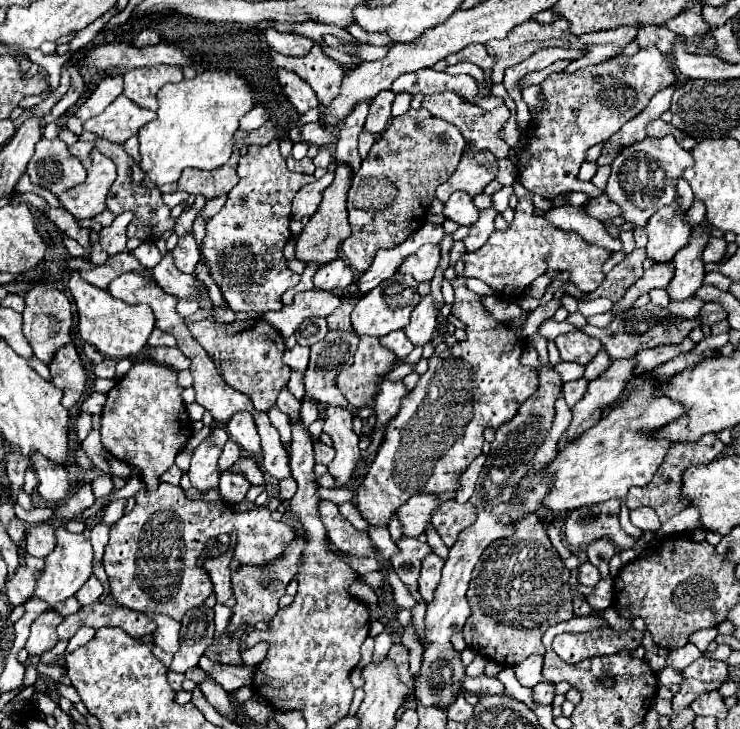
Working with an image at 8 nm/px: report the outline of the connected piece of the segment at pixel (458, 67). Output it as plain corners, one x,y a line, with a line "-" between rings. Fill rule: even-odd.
458,63
453,66
448,66
444,71
450,75
469,74
476,79
480,87
485,89
491,89
493,85
491,82
485,81
483,70
472,63

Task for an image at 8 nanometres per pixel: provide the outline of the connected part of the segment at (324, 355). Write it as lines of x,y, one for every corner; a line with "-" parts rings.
327,332
327,336
323,340
319,340
317,344
311,346
311,358
309,358
309,368
305,372
305,392
307,398
319,400
319,402
329,402
335,406
349,406
349,402
343,398
343,394
337,390
335,386
335,376
353,366
353,354
357,350
357,342
359,336
351,334
351,332

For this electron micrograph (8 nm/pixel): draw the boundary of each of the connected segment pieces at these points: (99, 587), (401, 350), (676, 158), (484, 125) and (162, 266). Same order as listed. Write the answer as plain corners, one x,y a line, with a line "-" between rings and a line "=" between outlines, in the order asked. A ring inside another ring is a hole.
91,576
91,578
83,584
83,590
79,590
79,594
75,594
75,596
77,596
77,600
79,600
83,606
87,606
87,604
97,602
101,594
103,594
103,584
101,584
95,576
=
395,330
393,334
383,336
381,342
383,342
383,346
387,346
389,350
393,350
393,352
397,354
397,358
401,358
401,360
413,350
413,344
411,344
411,340
407,338
407,334
405,334
403,330
=
671,134
663,138
647,136
645,140
625,146
621,154
613,160
605,194
609,196
611,202
615,202
621,208
625,222
631,222
635,228
643,228
651,214
655,214
661,206
673,202
673,196
677,194
675,190
677,178
691,164
693,164
691,154
683,150
=
443,92
443,94
427,96
423,100
423,108
427,108
435,118
443,118
443,120
457,126
461,130
461,134
465,136
465,140
471,142
471,152
469,154
477,154
479,150
489,148
497,158
507,158
509,156
509,146
499,138
499,130
503,128
503,124
511,116
511,112
509,112
509,108
505,104
495,108
495,110
483,110
481,106
459,98
455,92
=
171,252
163,254
161,262
153,268
153,278
167,294
173,294
173,296
185,298
185,300
193,300
195,276
183,274
181,270
177,270

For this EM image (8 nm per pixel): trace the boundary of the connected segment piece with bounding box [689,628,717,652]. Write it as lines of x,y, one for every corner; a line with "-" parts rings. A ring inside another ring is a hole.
717,628
701,630
701,632
695,632
695,634
691,636
691,640
689,640
689,642
693,642
701,652
705,652
705,650
707,650
707,646
715,640
715,636
717,636

